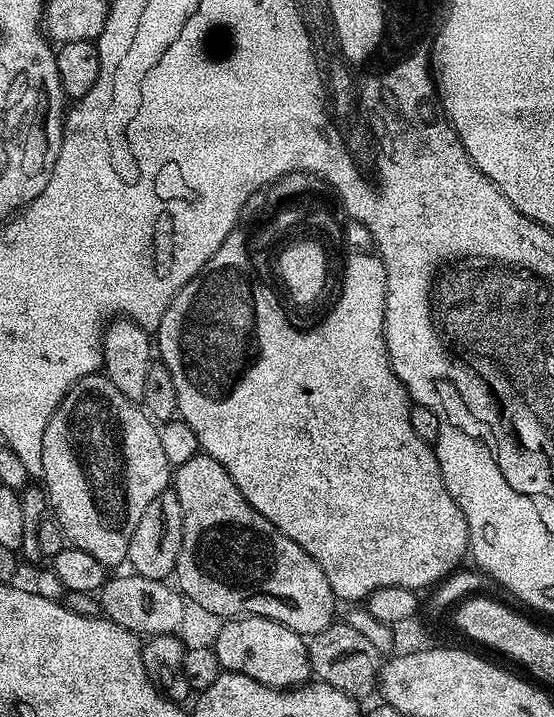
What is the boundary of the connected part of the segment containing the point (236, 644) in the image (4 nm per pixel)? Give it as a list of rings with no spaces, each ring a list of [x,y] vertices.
[[[265,616],[229,619],[221,628],[215,649],[223,671],[246,674],[271,688],[295,688],[309,683],[312,676],[305,637]]]

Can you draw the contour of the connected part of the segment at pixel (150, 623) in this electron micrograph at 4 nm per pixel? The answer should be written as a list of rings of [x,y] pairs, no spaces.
[[[136,573],[127,575],[109,577],[100,588],[98,597],[105,617],[140,636],[177,633],[184,623],[187,607],[185,597],[163,580],[146,578]]]

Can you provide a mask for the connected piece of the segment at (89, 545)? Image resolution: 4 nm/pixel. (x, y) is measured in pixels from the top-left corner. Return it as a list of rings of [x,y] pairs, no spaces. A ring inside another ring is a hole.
[[[103,374],[87,376],[79,380],[65,394],[62,402],[54,410],[54,414],[46,426],[46,434],[42,434],[42,470],[44,471],[42,484],[46,489],[48,503],[53,509],[56,507],[54,516],[61,530],[64,531],[67,543],[71,547],[81,548],[81,550],[86,551],[88,554],[92,554],[98,562],[105,566],[120,563],[123,565],[127,561],[128,551],[130,550],[130,538],[134,534],[134,526],[138,526],[146,506],[150,506],[150,502],[154,502],[154,498],[158,498],[158,494],[167,492],[170,488],[170,465],[166,454],[162,450],[162,442],[160,441],[157,425],[153,423],[148,413],[144,411],[137,401],[126,398],[126,394],[122,394],[122,390],[118,390],[118,386],[114,386],[114,382],[110,382],[108,377]]]

